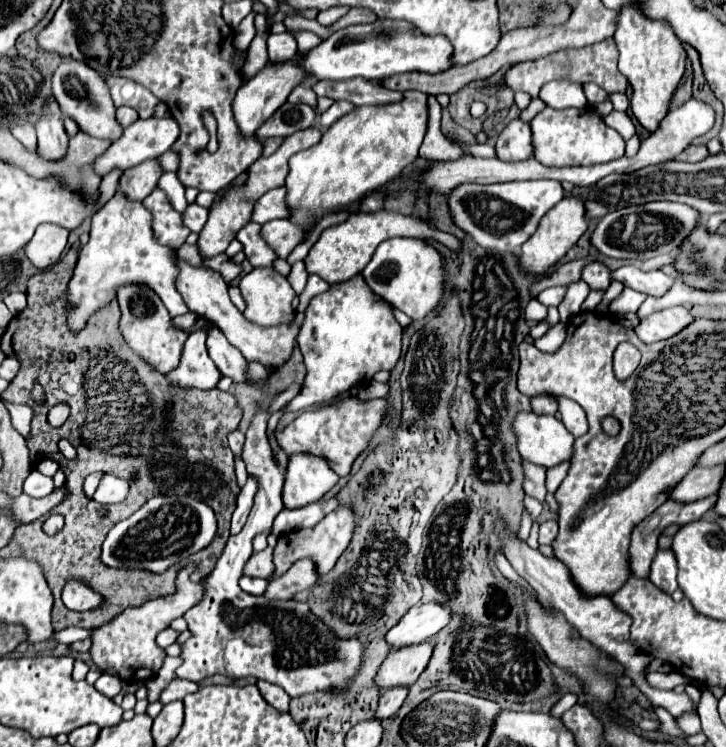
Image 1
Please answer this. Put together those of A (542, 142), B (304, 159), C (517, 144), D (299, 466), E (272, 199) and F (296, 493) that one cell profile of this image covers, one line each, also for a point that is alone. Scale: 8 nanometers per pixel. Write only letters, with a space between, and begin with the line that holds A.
A
B
C
D F
E

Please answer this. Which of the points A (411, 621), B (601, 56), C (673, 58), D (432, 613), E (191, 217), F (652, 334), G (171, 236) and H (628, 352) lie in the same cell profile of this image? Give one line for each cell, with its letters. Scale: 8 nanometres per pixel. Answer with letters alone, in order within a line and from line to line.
A D
B
C
E
F
G
H

